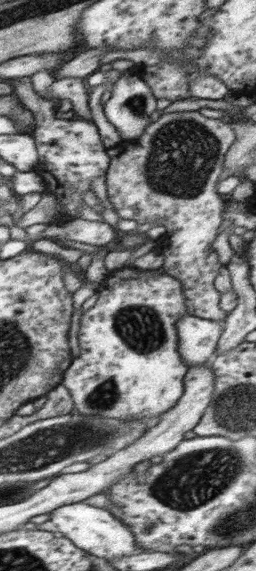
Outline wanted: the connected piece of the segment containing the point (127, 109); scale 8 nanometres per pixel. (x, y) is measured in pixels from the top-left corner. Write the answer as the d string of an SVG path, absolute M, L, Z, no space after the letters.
M125 74L113 90L113 98L104 104L104 114L119 131L121 141L139 140L151 126L153 112L158 110L158 98L139 78Z

